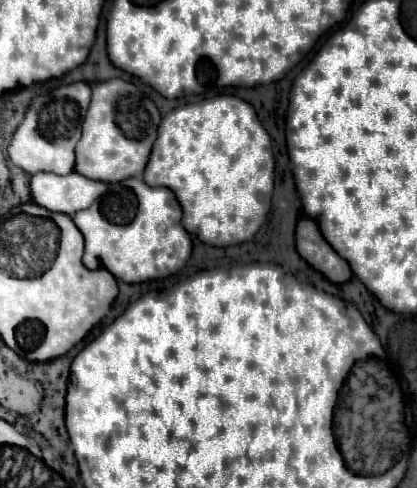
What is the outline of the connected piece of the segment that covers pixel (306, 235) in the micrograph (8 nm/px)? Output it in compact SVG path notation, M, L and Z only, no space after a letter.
M302 217L296 227L296 251L312 269L322 273L328 281L336 285L350 281L350 265L324 241L318 225L308 217Z

